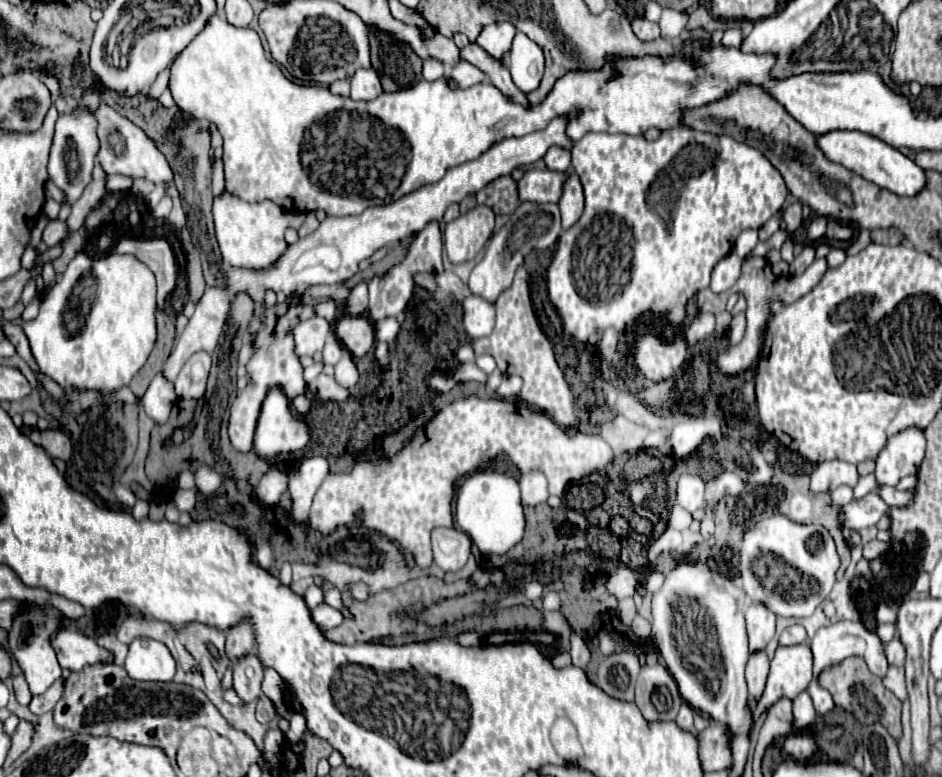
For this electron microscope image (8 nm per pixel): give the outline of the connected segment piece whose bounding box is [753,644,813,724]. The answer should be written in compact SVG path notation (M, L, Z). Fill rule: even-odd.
M809 644L779 646L771 660L771 672L767 678L765 692L757 704L757 710L753 711L753 723L755 724L765 708L775 704L781 696L793 700L797 694L807 690L811 678L813 654L809 650Z

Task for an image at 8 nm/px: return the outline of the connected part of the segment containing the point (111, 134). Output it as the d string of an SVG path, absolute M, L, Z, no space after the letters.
M99 106L99 110L95 114L99 120L97 134L101 140L101 152L97 154L97 158L99 158L105 174L123 174L129 178L145 178L153 184L167 184L167 186L173 184L173 172L171 172L165 156L157 150L153 140L139 126L135 126L131 120L117 114L109 106Z

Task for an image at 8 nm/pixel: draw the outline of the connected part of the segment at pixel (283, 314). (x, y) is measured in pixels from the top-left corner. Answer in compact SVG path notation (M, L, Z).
M289 296L281 304L273 304L271 308L265 308L263 312L263 330L259 330L253 338L253 356L247 362L247 376L249 382L243 388L243 392L237 396L237 400L231 404L231 416L229 416L229 440L235 450L249 452L253 448L253 434L259 418L261 404L269 392L269 388L279 386L289 400L293 400L299 394L305 394L307 382L303 380L303 366L299 362L299 356L293 346L293 326L297 322L303 322L307 318L315 316L315 306L305 304L299 296Z

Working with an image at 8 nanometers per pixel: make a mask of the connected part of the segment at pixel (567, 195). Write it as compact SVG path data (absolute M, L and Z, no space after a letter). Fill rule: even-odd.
M571 170L567 174L563 194L559 200L559 210L561 210L563 228L573 226L583 214L583 186L581 186L581 180L577 178L575 170Z

